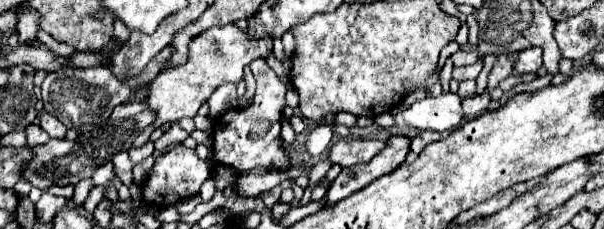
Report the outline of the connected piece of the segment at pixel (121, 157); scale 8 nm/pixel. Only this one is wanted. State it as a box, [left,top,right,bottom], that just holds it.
[112,151,142,199]

